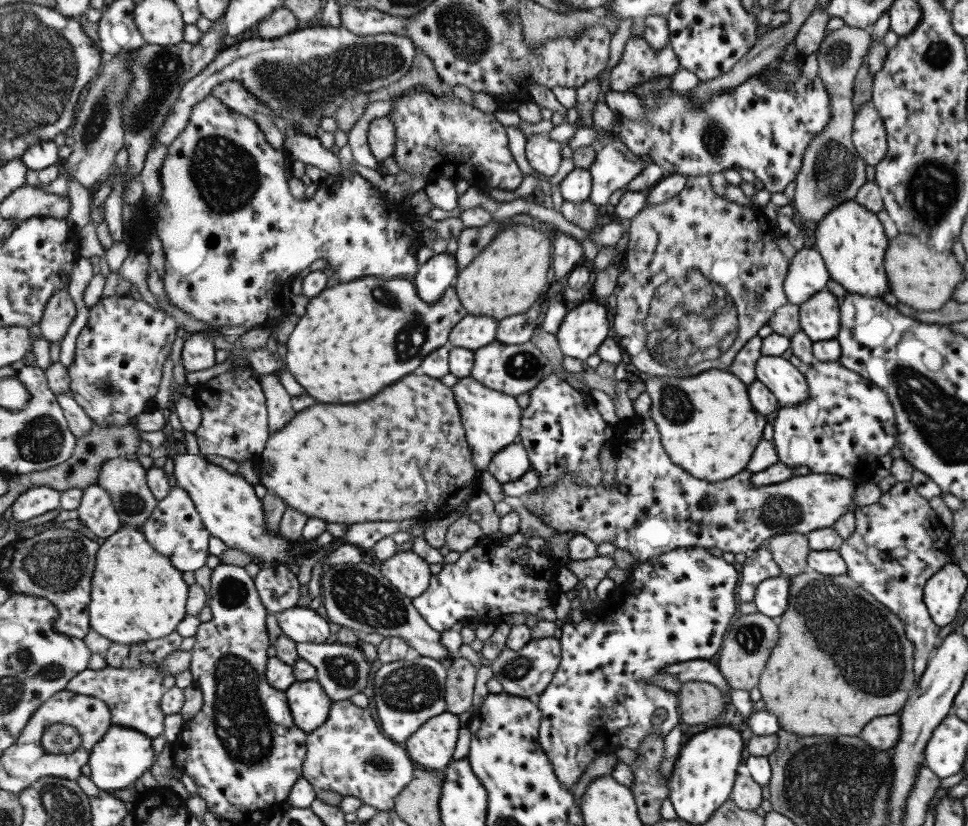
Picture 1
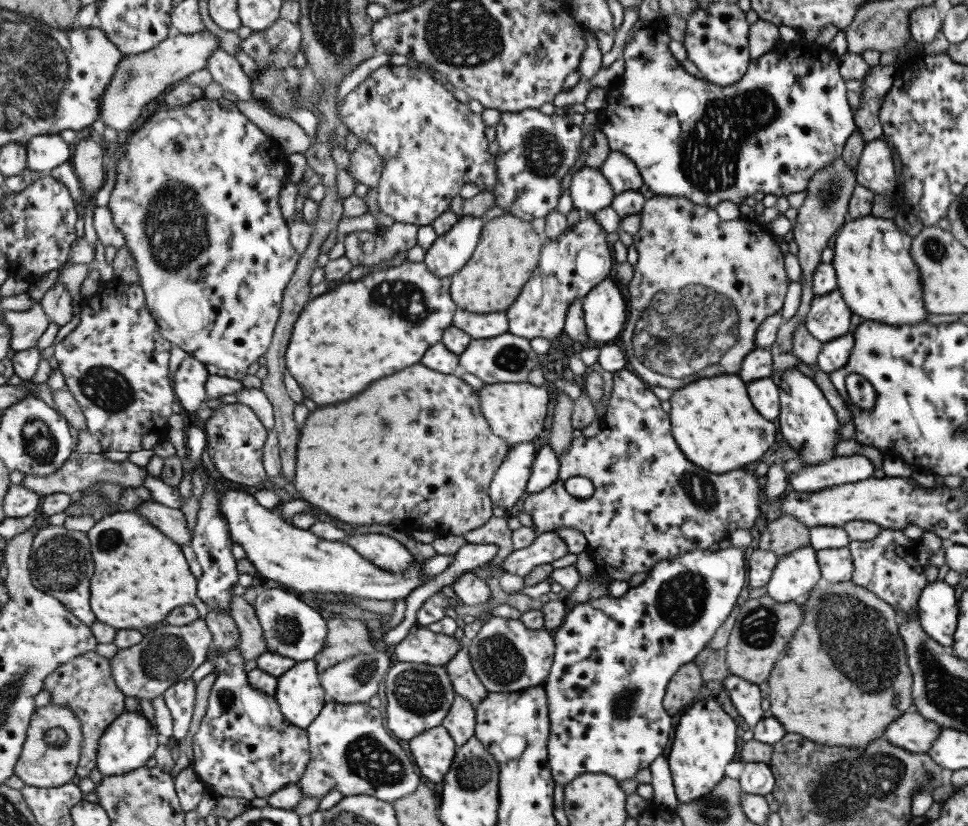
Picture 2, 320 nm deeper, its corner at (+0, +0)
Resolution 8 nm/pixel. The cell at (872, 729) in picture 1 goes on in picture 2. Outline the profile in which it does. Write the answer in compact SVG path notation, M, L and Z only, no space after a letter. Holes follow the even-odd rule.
M911 706L887 726L883 738L893 746L915 753L926 753L940 735L941 727L933 721L925 720Z

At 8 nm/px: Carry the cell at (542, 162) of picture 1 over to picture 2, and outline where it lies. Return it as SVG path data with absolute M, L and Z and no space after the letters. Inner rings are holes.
M539 109L502 111L498 123L495 139L500 150L495 157L499 163L499 181L492 190L496 206L527 221L546 218L553 208L559 206L563 178L581 154L581 126L577 126L568 114L547 115Z

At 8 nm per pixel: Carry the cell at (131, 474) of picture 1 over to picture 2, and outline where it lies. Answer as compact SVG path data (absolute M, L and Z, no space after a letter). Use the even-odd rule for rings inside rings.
M152 497L138 506L138 510L143 517L148 518L156 527L159 527L165 534L168 534L177 544L185 546L191 544L192 534L183 510L165 506Z

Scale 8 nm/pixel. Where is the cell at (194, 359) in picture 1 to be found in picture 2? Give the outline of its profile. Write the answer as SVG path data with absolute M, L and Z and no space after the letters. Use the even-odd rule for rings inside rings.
M187 354L175 372L177 408L188 417L199 411L208 400L207 382L211 375L201 360Z

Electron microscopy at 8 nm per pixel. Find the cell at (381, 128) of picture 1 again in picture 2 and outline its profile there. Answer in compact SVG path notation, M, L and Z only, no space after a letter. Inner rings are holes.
M362 141L360 145L349 153L350 176L361 184L377 188L381 175L384 173L384 158L380 151L369 142Z

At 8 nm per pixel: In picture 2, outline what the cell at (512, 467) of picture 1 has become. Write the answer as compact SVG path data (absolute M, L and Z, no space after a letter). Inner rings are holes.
M534 441L513 445L490 486L493 504L507 512L523 498L532 478L539 446Z

